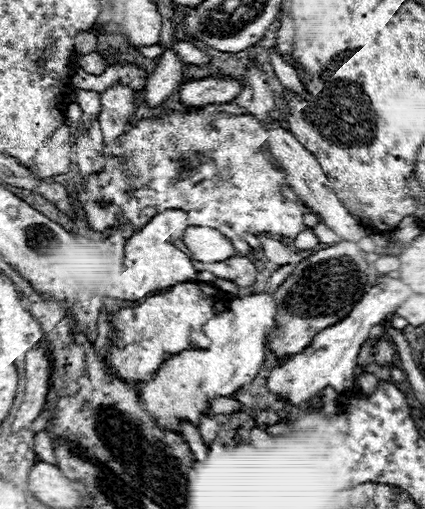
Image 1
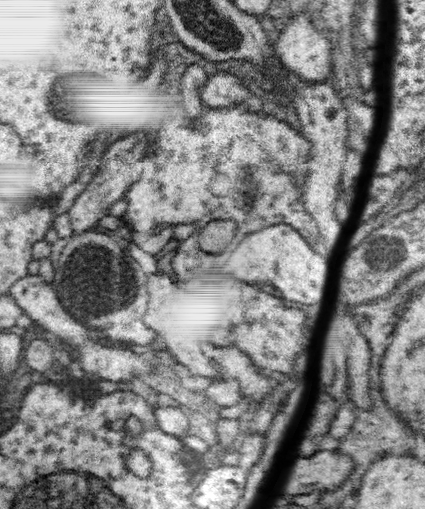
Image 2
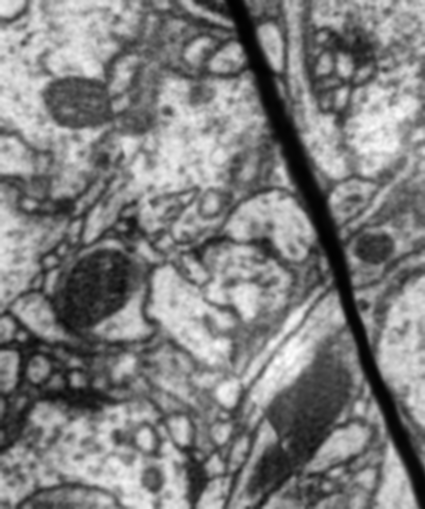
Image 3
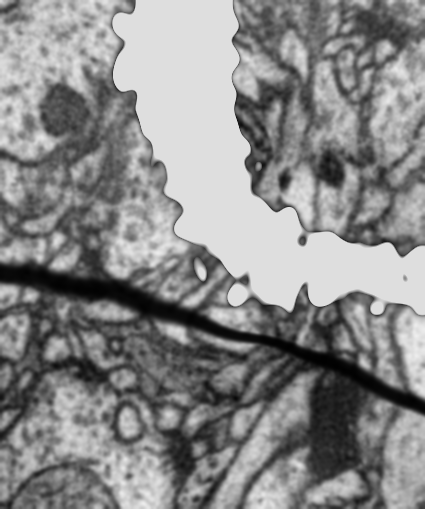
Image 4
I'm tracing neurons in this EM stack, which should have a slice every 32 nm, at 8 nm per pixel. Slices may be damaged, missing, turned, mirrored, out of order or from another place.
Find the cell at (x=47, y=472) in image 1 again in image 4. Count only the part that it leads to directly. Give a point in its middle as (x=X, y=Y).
(x=346, y=487)

